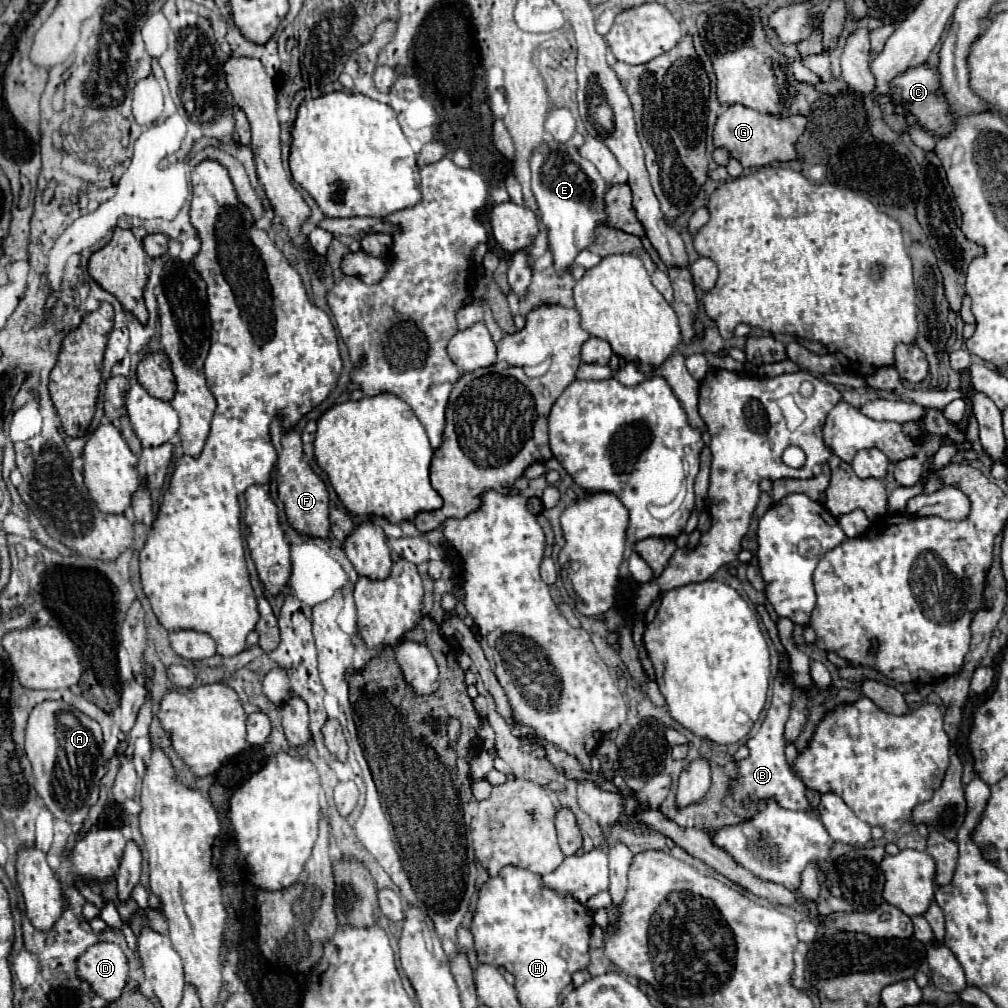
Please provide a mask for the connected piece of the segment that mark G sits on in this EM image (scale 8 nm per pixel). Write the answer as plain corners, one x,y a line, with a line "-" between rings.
740,104
728,106
716,120
714,126
714,146
724,146
730,150
732,158
736,158
744,168
762,168
772,162
788,162
796,158
794,144
798,136
804,132
806,118
804,116
766,116
754,112
752,108
744,108

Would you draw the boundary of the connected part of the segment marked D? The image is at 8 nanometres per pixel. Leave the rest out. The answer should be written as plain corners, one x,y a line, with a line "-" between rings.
98,942
78,958
78,978
88,982
104,1000
120,996
128,980
128,962
118,944

